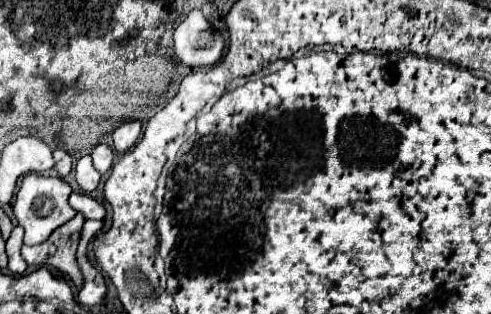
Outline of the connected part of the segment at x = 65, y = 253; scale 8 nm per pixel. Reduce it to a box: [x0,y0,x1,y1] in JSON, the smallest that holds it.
[22,214,84,288]

